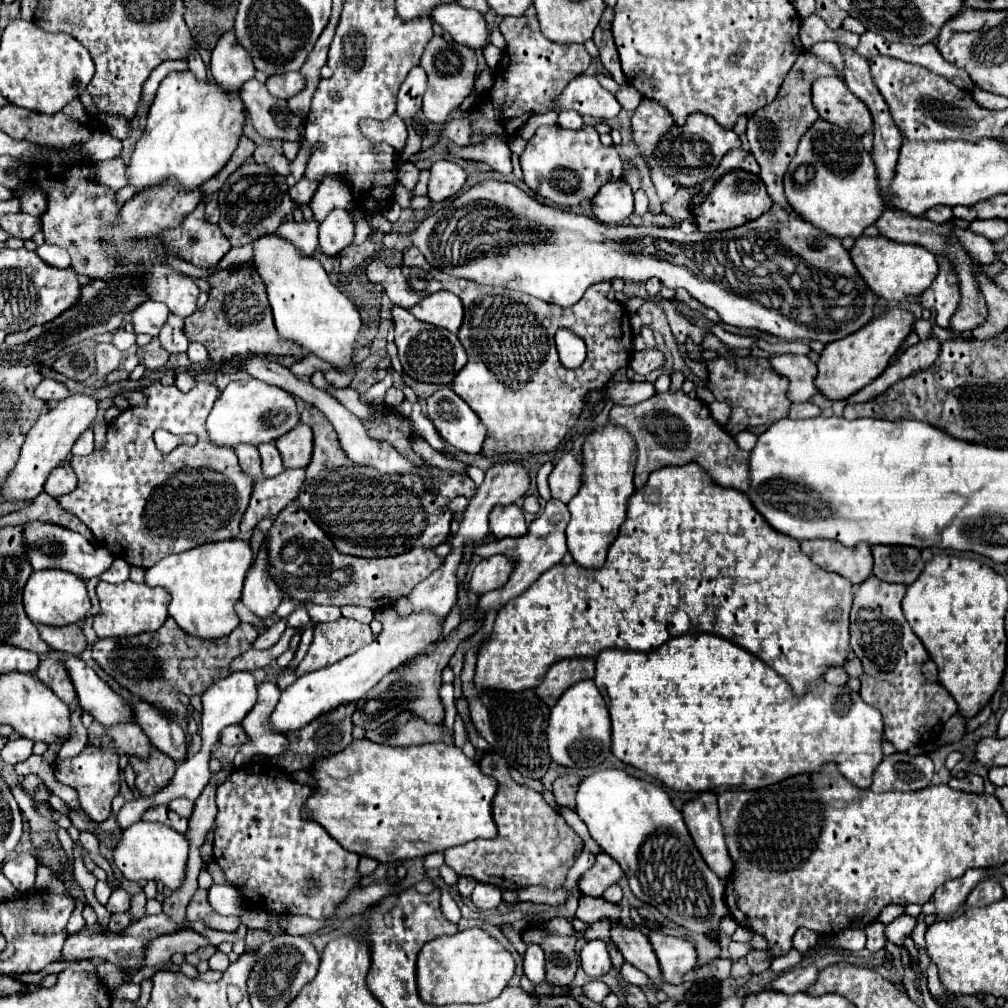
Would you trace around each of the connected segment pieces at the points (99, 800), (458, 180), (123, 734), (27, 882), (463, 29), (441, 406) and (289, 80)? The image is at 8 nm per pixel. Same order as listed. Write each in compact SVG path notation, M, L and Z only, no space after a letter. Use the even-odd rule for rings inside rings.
M83 749L77 757L65 759L61 769L61 781L75 787L79 793L79 803L83 811L93 819L93 821L105 821L111 815L111 801L119 793L121 777L119 777L119 755L113 751L101 751L101 749ZM99 763L99 767L95 765Z
M437 159L431 165L431 177L429 177L429 199L431 201L443 201L451 195L455 195L465 185L465 171L459 163L453 159Z
M125 721L117 725L109 725L105 727L105 731L107 731L107 737L115 743L115 747L125 751L127 755L149 755L151 741L141 731L141 727L137 727L137 723Z
M23 853L15 859L9 859L3 865L3 875L13 883L17 891L27 891L35 883L35 869L37 869L37 857Z
M447 3L435 7L431 13L433 21L439 23L457 43L479 51L489 45L489 27L485 17L475 9L465 9L457 3Z
M445 385L427 399L427 415L433 421L437 433L449 445L465 453L481 451L487 433L485 425L451 387Z
M293 71L293 73L285 73L285 75L273 75L267 79L267 89L271 95L279 95L279 99L289 99L293 95L297 95L299 91L305 89L307 79L301 75L301 71Z

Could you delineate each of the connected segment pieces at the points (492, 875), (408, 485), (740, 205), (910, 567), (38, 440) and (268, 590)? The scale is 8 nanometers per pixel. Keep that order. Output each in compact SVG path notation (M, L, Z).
M487 753L479 761L479 767L485 775L497 779L501 789L501 799L493 801L497 837L445 849L445 865L459 877L471 877L479 883L495 885L501 891L519 891L527 885L541 885L551 891L563 887L569 869L583 851L581 837L543 801L541 793L515 783L509 775L507 763L499 755Z
M315 407L305 409L301 413L301 421L313 429L313 457L305 469L307 477L295 501L325 531L325 535L333 541L339 553L355 557L391 557L407 553L413 547L433 549L449 539L451 511L447 509L447 501L457 495L463 495L467 499L469 495L473 495L477 485L469 475L447 475L435 467L429 467L433 471L433 485L439 491L437 495L429 495L429 491L421 487L421 479L413 479L413 475L377 475L377 471L353 465L341 451L333 425Z
M735 169L735 171L721 175L713 183L713 189L709 191L709 195L693 207L693 217L695 217L699 231L705 231L705 233L725 231L725 229L733 229L737 225L743 225L747 221L761 217L763 213L767 213L771 209L771 205L773 205L773 201L769 199L761 177L755 173L749 173L749 171L743 171L743 169L739 169L739 171Z
M873 545L871 551L875 559L873 575L877 575L883 581L911 585L923 569L923 561L917 547Z
M73 393L67 399L59 401L53 409L49 409L49 413L41 415L31 427L31 431L27 433L15 471L11 471L11 477L1 489L3 497L5 499L35 499L43 491L47 475L65 461L77 437L91 427L95 417L97 417L97 399L89 393Z
M261 549L253 563L253 569L247 573L241 601L259 619L267 619L275 613L281 599L283 599L281 591L277 591L277 585L273 583L273 579L269 579L265 567L265 549Z

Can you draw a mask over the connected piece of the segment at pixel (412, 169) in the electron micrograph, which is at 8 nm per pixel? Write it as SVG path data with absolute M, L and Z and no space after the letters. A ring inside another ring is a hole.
M409 161L402 162L398 169L398 183L405 185L405 187L409 187L409 189L413 189L413 187L415 187L415 183L418 181L420 170L414 163Z

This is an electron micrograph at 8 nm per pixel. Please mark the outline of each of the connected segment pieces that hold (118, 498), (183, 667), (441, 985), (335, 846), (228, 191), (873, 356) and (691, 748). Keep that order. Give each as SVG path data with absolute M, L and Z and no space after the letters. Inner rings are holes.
M199 381L187 393L177 391L175 385L163 387L161 383L153 383L143 389L143 393L147 395L147 405L129 407L109 425L103 451L71 459L71 467L79 479L77 489L69 495L61 495L57 501L65 511L77 515L91 529L97 543L109 549L113 557L123 559L133 567L147 569L171 553L183 553L205 543L237 537L239 521L253 491L253 479L241 471L233 449L213 447L205 437L205 415L209 415L221 393L213 383ZM155 429L165 429L179 437L191 437L191 441L179 443L173 451L163 455L153 441Z
M167 619L161 629L153 633L139 633L135 637L121 639L97 639L93 645L93 659L127 691L133 695L163 707L177 719L187 719L187 707L181 705L179 695L201 695L211 683L231 673L231 661L243 651L251 649L257 639L257 629L249 623L239 627L223 639L199 639L181 631L175 619Z
M473 927L455 935L441 935L425 943L417 959L417 987L425 1003L487 1003L495 999L515 973L513 955L487 931Z
M247 763L235 769L223 785L217 787L217 819L215 819L215 853L213 859L227 879L239 889L247 905L277 913L297 913L323 919L333 915L335 907L347 897L349 889L359 883L359 855L343 849L319 823L303 819L301 809L313 795L313 789L297 783L291 775L259 763Z
M247 161L247 165L243 163L221 187L219 197L217 197L219 205L221 205L221 221L219 227L221 229L241 229L241 231L251 231L251 241L263 237L263 235L271 235L275 233L275 229L279 227L279 223L285 219L285 215L301 209L301 205L297 205L289 199L287 193L287 183L285 177L275 173L273 169L265 167L265 165L257 165L253 161Z
M893 307L875 315L869 323L865 323L865 327L861 327L853 335L827 343L825 349L821 351L821 359L817 361L819 391L835 401L835 399L847 399L849 395L857 393L861 387L869 385L887 369L893 355L899 351L907 335L913 331L913 323L915 323L913 311Z
M683 635L677 639L669 639L669 643L663 643L657 651L651 653L635 653L635 651L617 651L617 649L605 649L597 657L597 671L595 671L595 685L603 693L609 715L611 715L611 753L621 759L627 765L633 765L647 775L659 779L665 783L669 789L675 791L711 791L717 787L737 787L737 789L757 789L765 785L773 785L789 775L799 775L805 771L819 771L821 765L835 761L839 763L843 775L857 787L867 789L871 785L871 775L883 759L881 751L881 735L883 735L883 719L881 713L865 703L859 693L851 691L849 687L837 687L829 685L827 681L815 681L809 685L809 691L805 697L795 697L793 689L787 685L787 681L777 675L771 667L767 667L759 657L751 655L747 649L737 647L735 643L721 639L717 635Z

